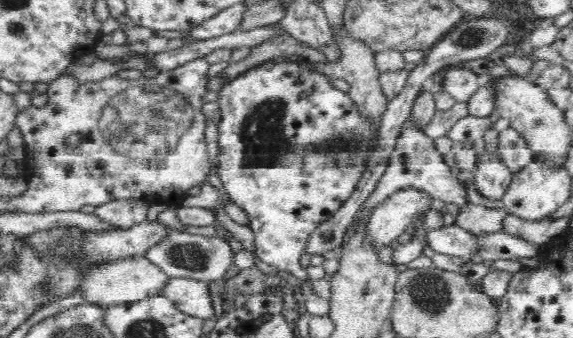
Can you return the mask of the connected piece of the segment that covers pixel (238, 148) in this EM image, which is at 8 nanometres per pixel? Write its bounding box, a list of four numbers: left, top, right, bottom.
[216,56,381,280]

